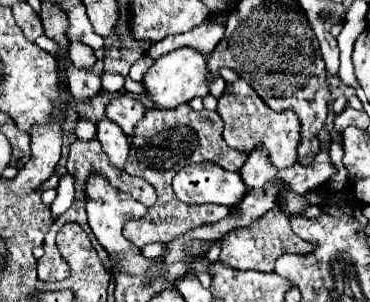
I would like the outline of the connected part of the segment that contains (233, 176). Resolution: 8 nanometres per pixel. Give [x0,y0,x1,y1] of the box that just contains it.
[173,163,247,207]

